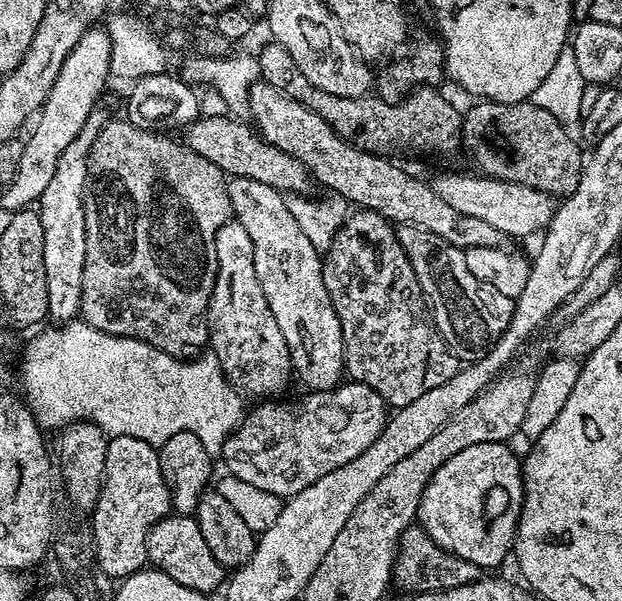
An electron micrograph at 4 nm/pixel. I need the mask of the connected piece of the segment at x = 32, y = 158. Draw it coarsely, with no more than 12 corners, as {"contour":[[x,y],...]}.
{"contour":[[94,26],[65,58],[23,140],[21,173],[57,174],[112,75]]}

